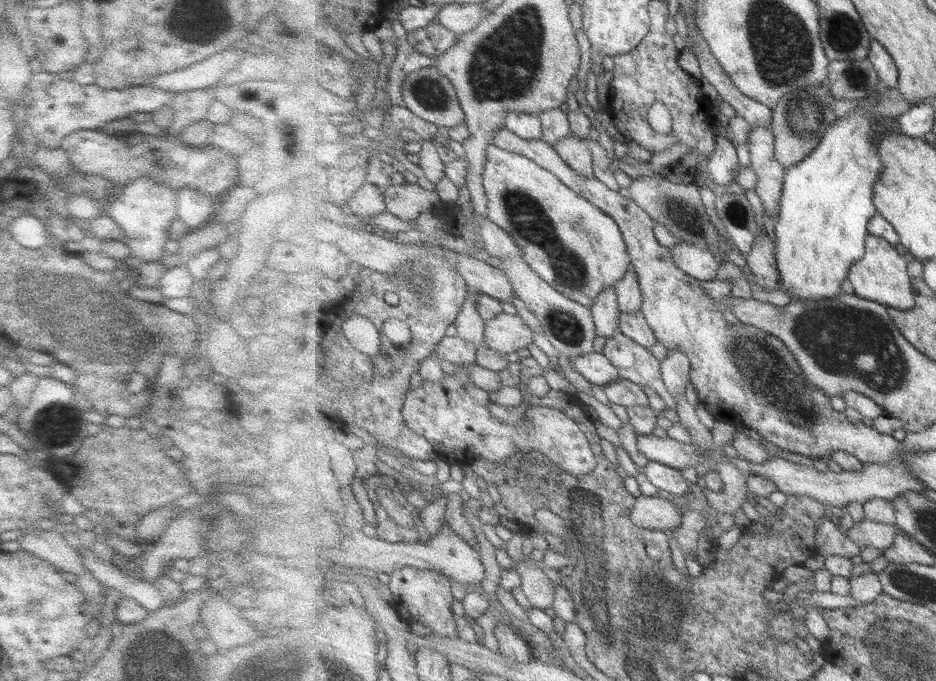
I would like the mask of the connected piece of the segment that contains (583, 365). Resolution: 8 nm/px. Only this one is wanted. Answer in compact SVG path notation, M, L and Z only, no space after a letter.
M593 351L571 361L579 374L601 387L620 377L617 367L603 353Z

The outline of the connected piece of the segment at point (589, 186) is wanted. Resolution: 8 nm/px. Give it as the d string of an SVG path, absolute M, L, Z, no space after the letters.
M506 126L495 131L493 145L507 149L509 152L519 153L542 165L549 172L555 173L559 180L581 196L586 197L594 206L603 210L609 216L618 221L622 229L623 238L626 240L627 250L631 257L631 271L637 273L639 284L643 291L643 304L640 311L645 315L649 326L654 330L655 336L671 351L684 352L691 361L692 371L690 382L698 397L698 402L706 406L706 410L714 420L735 424L733 416L739 416L739 420L749 429L756 431L762 438L783 451L797 453L810 459L829 458L835 452L845 452L855 456L864 464L891 465L895 457L901 453L901 441L894 438L891 433L877 432L875 428L865 424L855 424L849 421L845 412L835 412L829 403L829 397L823 389L810 384L803 374L801 365L793 352L778 337L773 336L763 329L740 323L727 323L723 318L721 308L717 301L706 295L703 281L689 276L683 269L675 264L670 248L663 247L653 234L655 226L654 217L645 209L635 204L633 200L621 196L618 191L607 188L596 177L581 176L575 172L557 152L554 145L541 140L525 140L511 132Z

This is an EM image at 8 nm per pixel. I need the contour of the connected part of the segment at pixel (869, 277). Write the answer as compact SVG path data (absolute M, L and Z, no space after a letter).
M869 235L866 240L866 254L851 267L848 280L854 286L854 294L865 300L884 304L888 308L911 310L915 306L913 278L907 274L908 255L897 252L895 245L883 237Z

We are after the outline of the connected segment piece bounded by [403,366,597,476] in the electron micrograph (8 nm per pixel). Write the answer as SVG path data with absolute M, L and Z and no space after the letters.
M455 366L453 376L445 374L443 380L439 382L424 381L419 387L411 387L407 393L403 417L407 427L415 433L426 437L435 447L435 451L445 454L447 463L450 466L471 466L479 459L491 462L504 463L511 458L524 458L525 454L537 451L545 455L546 458L558 467L561 474L572 476L585 476L591 474L597 467L597 458L591 450L591 444L587 436L581 432L581 428L559 409L547 408L547 406L530 406L523 414L519 424L507 424L497 420L491 414L490 392L479 388L470 377L467 371Z

